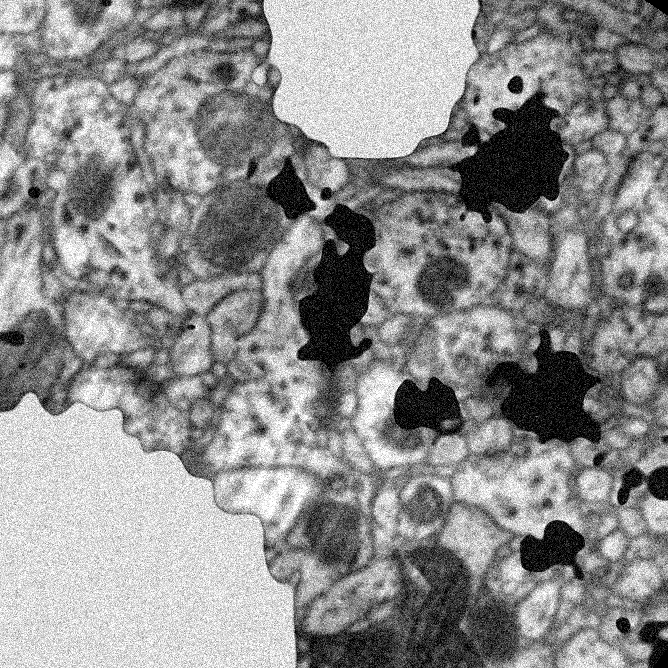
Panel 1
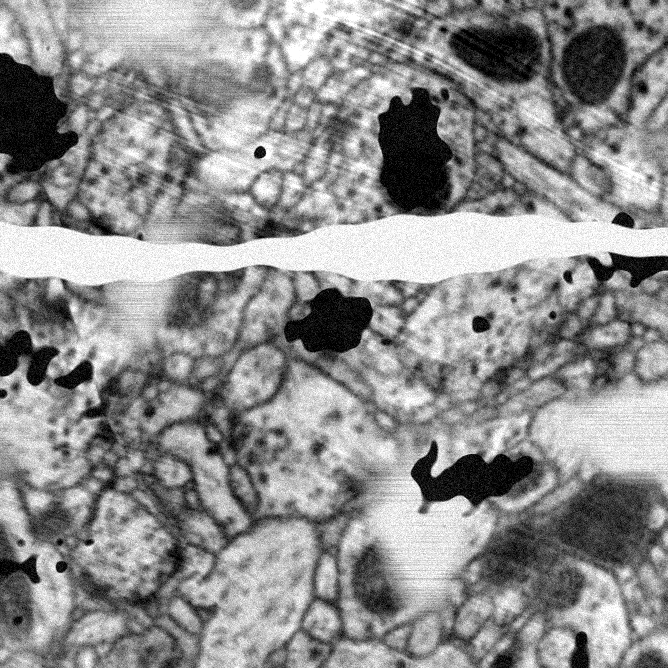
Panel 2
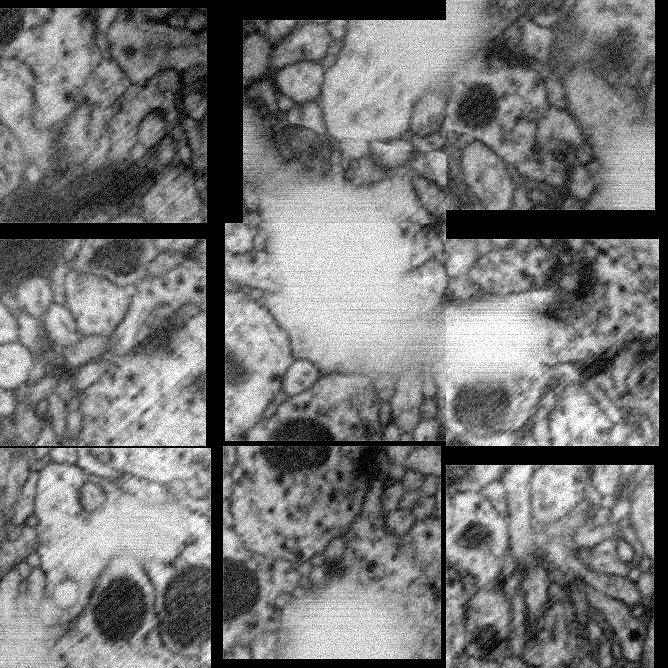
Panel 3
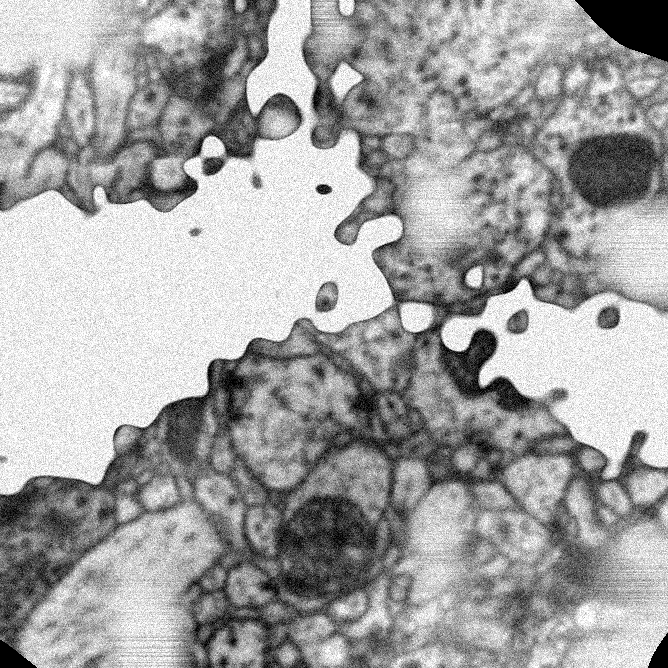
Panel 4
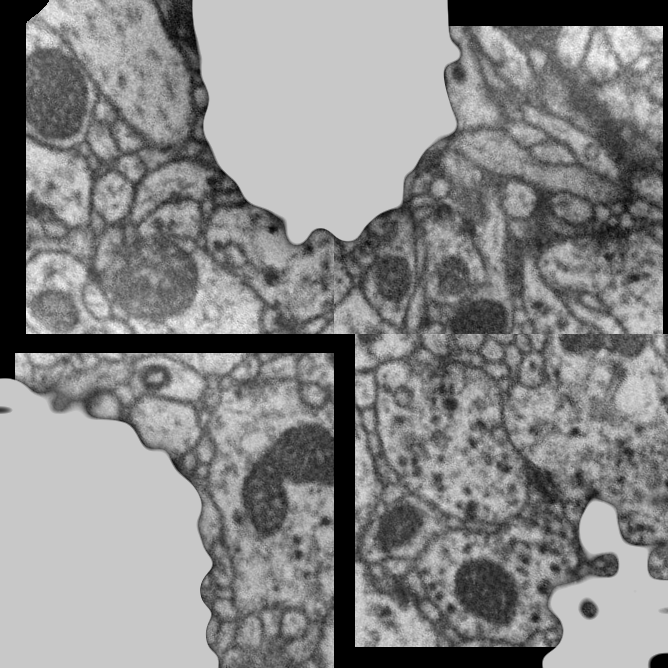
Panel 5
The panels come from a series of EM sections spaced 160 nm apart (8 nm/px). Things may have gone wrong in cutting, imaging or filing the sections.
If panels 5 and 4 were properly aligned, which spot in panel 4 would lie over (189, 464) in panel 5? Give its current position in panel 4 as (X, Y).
(484, 475)

